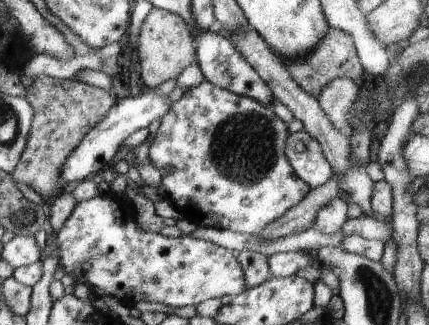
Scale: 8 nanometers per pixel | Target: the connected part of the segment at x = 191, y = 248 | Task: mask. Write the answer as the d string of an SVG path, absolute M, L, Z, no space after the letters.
M101 191L96 197L78 202L55 232L55 241L61 269L72 276L75 284L90 287L94 298L116 297L130 306L140 301L154 301L175 308L197 306L204 300L221 298L226 294L235 296L246 290L243 269L236 252L186 234L169 238L160 232L144 231L132 216L127 201L116 199L112 193Z

